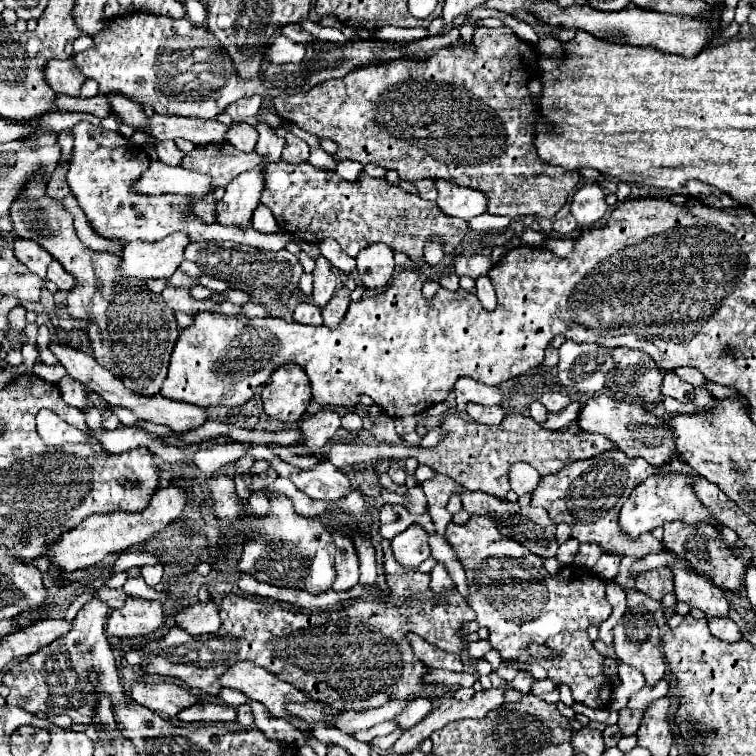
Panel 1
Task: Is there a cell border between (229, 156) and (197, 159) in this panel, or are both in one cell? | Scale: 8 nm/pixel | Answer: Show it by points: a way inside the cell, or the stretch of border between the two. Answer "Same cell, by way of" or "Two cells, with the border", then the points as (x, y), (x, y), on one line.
Same cell, by way of (214, 160)

